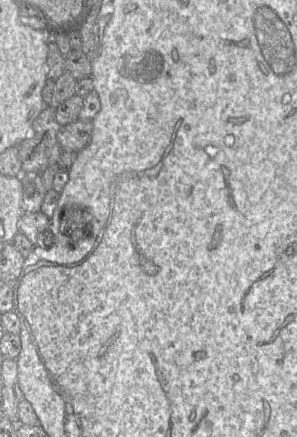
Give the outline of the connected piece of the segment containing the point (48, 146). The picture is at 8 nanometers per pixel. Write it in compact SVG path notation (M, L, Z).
M47 106L33 122L31 135L17 146L22 173L41 174L46 168L57 165L62 153L62 148L57 140L61 127L55 119L55 108Z

